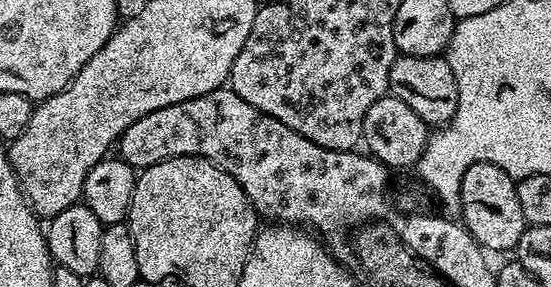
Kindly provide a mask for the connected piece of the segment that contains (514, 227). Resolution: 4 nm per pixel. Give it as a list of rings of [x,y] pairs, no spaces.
[[[474,162],[468,172],[464,172],[460,184],[458,206],[462,210],[461,225],[478,241],[483,251],[510,250],[517,247],[520,236],[526,231],[524,212],[520,212],[520,200],[516,196],[517,181],[496,168],[496,164]]]

